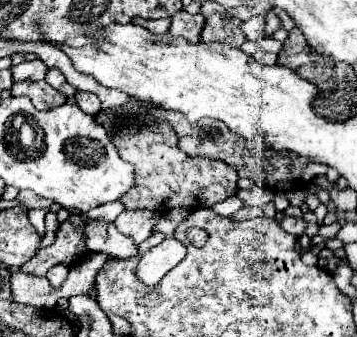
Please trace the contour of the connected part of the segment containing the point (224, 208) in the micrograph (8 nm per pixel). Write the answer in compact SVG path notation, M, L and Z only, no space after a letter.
M233 195L213 205L212 209L215 213L228 217L239 209L241 209L242 207L243 202L236 195Z

